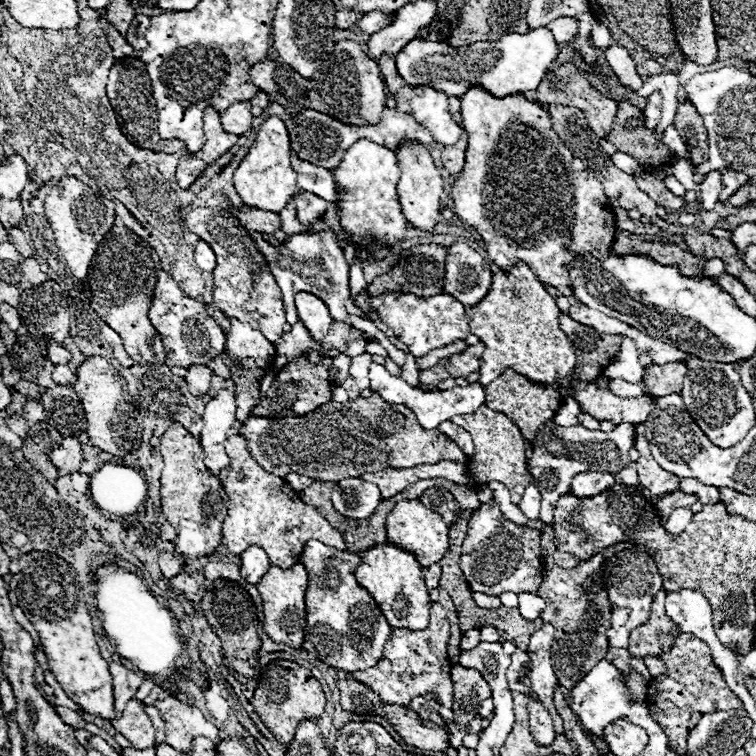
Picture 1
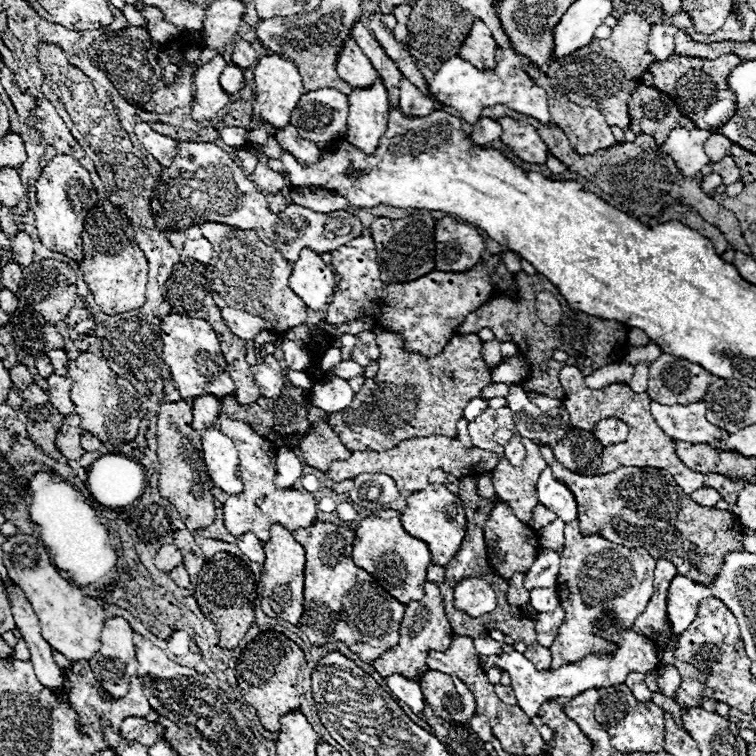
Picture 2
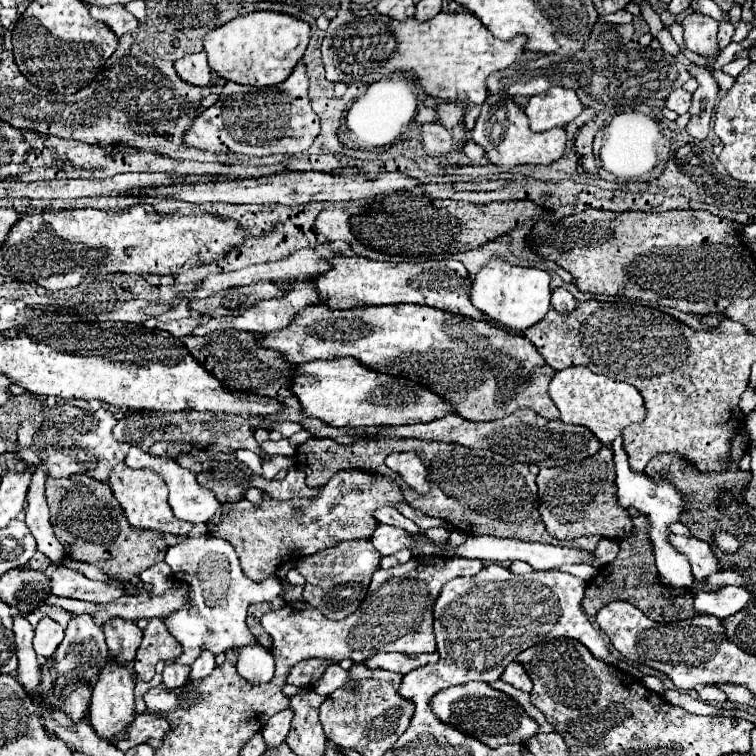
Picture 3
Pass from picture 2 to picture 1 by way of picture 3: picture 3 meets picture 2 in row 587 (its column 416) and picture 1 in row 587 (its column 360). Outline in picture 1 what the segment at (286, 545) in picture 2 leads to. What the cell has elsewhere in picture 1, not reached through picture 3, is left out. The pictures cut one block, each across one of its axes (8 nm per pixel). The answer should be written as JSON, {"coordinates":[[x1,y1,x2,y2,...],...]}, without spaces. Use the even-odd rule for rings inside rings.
{"coordinates":[[298,562,292,568,268,568,268,572,260,578,258,592,262,596,264,604,264,630,270,636,270,640,278,644,286,644,290,648,300,648,304,642,304,626,306,626,306,604,304,604,304,592,308,584,308,572]]}

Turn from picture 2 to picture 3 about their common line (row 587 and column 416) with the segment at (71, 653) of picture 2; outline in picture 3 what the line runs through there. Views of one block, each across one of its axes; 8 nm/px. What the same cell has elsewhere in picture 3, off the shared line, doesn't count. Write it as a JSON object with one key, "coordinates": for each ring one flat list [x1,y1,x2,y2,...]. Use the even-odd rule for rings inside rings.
{"coordinates":[[348,8,340,10,336,18,330,20,330,26,326,30,324,42,322,42,322,60,326,66,326,78,330,82,364,82,364,84,372,84,376,80,380,80,382,76,394,74,396,70,400,72,410,72,414,74,414,78,420,82,420,86,426,90,426,94,440,98,444,102,456,102,456,100,466,100,472,104,482,104,484,98,488,96,488,88,486,88,486,78,496,72,502,70,518,60,522,60,522,56,526,54,526,36,516,36,508,42,498,40,492,36,492,32,488,28,482,26,482,22,478,20,478,16,470,14,470,12,454,12,454,14,446,14,440,12,430,20,416,20,406,18,402,22,398,22,396,18,390,16,382,16,382,14,368,14,368,16,356,16,352,14]]}

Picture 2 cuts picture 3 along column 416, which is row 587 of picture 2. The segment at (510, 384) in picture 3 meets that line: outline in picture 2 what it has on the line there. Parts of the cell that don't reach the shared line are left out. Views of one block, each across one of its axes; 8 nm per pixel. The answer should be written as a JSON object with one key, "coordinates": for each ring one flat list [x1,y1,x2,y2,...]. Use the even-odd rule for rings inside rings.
{"coordinates":[[316,522,312,528,292,532,294,540,306,550,306,582,304,582,304,614,298,628,312,644,342,640,364,662,372,662,400,640,400,620,406,604,400,604,382,590,376,580,354,564,352,544,354,530,332,522]]}

